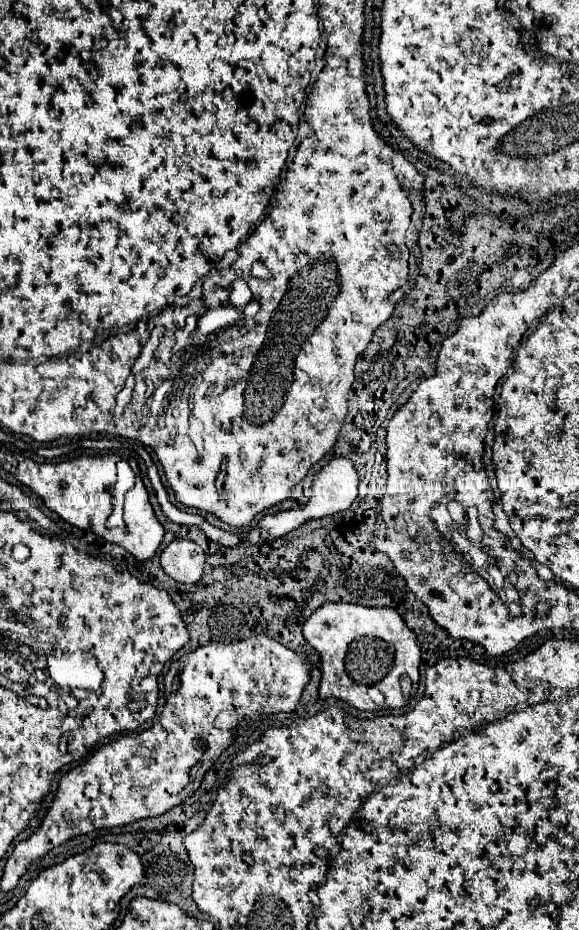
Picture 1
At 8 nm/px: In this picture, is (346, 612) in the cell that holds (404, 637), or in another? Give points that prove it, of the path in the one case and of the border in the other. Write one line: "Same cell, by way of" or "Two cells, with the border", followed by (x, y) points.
Same cell, by way of (383, 631)

